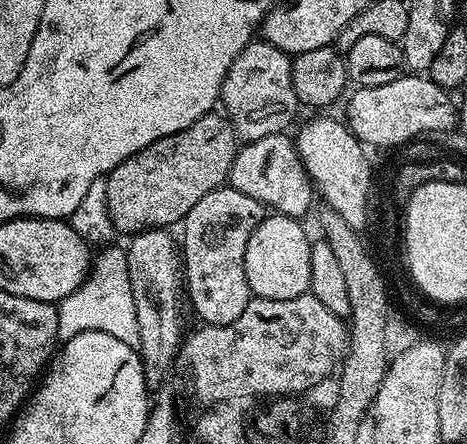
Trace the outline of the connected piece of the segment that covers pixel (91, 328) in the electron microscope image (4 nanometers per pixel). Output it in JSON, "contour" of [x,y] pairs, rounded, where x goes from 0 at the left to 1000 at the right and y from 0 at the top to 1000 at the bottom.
{"contour":[[[246,552],[218,556],[210,577],[206,570],[180,637],[124,682],[122,759],[128,768],[150,766],[182,748],[216,748],[238,752],[272,779],[298,784],[298,736],[281,660],[272,570],[266,556]]]}

